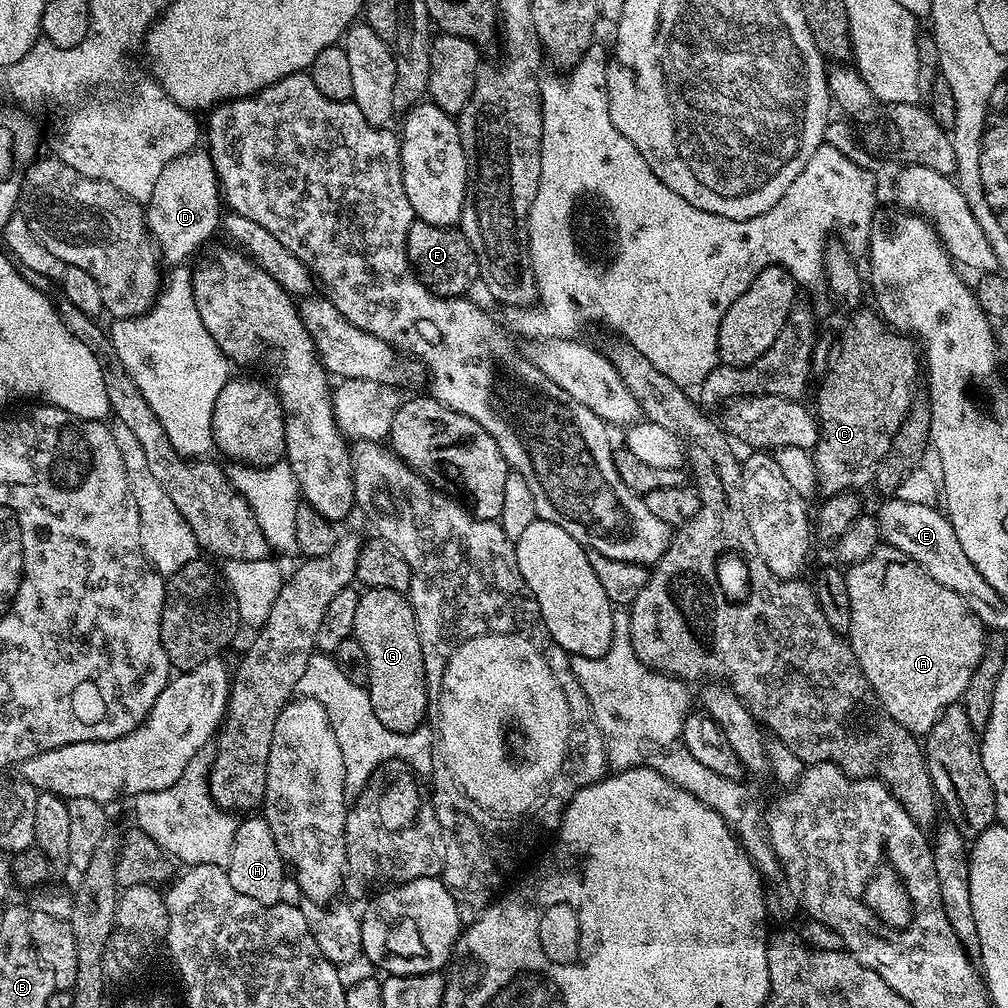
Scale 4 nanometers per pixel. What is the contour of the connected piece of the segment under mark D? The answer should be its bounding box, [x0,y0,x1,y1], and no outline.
[146,150,221,266]

